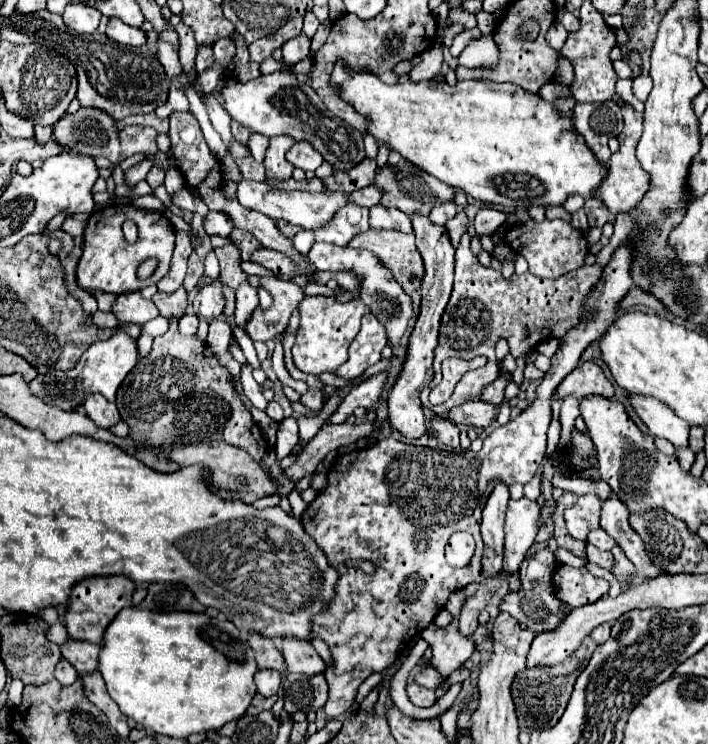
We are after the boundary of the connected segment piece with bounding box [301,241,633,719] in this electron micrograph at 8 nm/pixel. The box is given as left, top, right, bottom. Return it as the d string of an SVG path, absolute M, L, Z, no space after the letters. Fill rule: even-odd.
M625 241L605 267L605 279L601 279L601 287L597 287L597 307L589 311L593 319L581 319L581 327L577 327L577 331L573 331L573 335L569 335L569 339L559 345L559 351L555 353L555 357L551 357L551 369L545 373L537 389L539 397L531 403L531 407L517 415L509 425L497 427L491 435L487 435L479 453L473 453L471 449L461 453L437 451L429 447L405 445L395 437L381 437L373 447L355 449L351 453L339 455L333 461L333 467L327 473L327 487L317 493L313 503L309 503L309 507L301 515L301 525L305 533L315 539L315 543L325 551L329 565L339 573L339 579L335 583L335 597L327 603L327 609L323 613L311 619L313 633L329 645L333 659L333 665L327 667L323 673L329 683L329 699L325 703L329 719L343 719L343 713L351 709L357 697L359 685L371 673L385 671L405 651L411 637L421 633L435 619L435 615L445 607L445 603L457 589L463 589L465 585L481 577L483 541L479 533L479 523L487 497L497 483L525 485L535 477L535 473L541 471L547 447L547 427L551 423L553 391L557 383L561 383L561 379L565 379L565 375L577 367L585 347L591 341L599 339L601 331L609 323L613 323L619 301L633 287L633 281L629 279L629 263L631 251L629 243ZM455 531L471 533L477 543L477 551L465 569L453 569L445 561L445 543ZM345 559L367 559L375 565L375 573L367 575L361 569L345 567Z

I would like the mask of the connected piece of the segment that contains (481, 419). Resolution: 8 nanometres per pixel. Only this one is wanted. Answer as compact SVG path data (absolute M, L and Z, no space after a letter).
M467 401L463 405L457 405L445 413L445 417L457 425L473 427L473 429L485 429L495 419L495 405L483 403L483 401Z

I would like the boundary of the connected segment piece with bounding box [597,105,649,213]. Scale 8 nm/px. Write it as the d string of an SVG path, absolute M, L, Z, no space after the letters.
M623 105L621 111L623 111L625 125L623 125L623 131L617 135L619 151L611 155L607 175L601 181L601 185L597 187L601 201L609 207L611 213L625 213L625 211L633 209L639 203L639 199L645 195L645 191L649 191L649 175L641 169L641 165L637 163L637 157L635 157L635 147L643 133L643 113L637 113L631 105Z

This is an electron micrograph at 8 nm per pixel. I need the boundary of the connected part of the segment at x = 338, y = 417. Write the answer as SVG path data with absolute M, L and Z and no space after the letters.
M377 373L375 377L363 381L361 385L353 387L347 397L339 403L339 407L333 411L333 415L327 419L329 425L341 425L345 423L345 419L349 415L353 415L353 411L357 407L363 407L363 409L373 409L383 393L383 387L385 387L385 373Z

